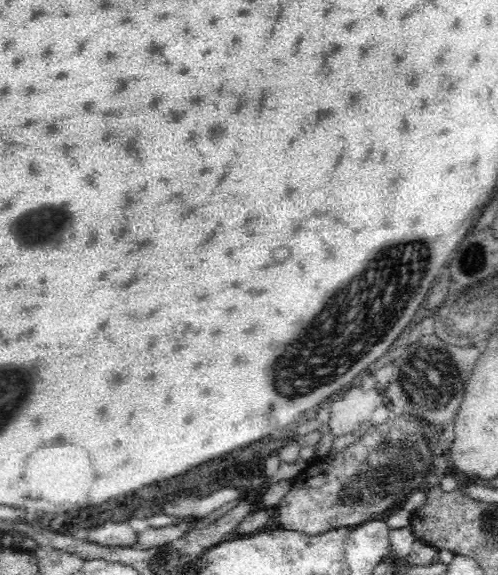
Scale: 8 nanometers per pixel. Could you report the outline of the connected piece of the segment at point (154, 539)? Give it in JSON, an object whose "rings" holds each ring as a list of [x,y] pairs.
{"rings":[[[186,517],[182,523],[178,525],[168,525],[168,527],[160,527],[160,529],[144,529],[138,533],[138,541],[132,545],[132,549],[136,551],[150,551],[156,547],[164,547],[176,539],[182,539],[188,535],[188,529],[194,527],[200,519],[196,517]]]}

